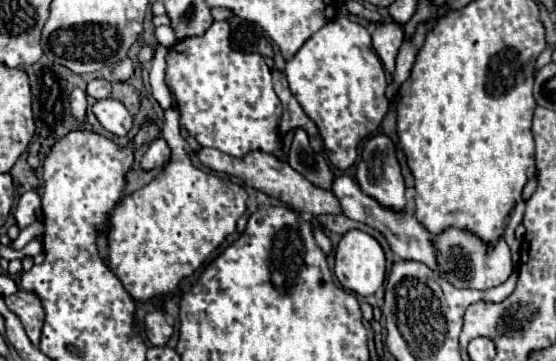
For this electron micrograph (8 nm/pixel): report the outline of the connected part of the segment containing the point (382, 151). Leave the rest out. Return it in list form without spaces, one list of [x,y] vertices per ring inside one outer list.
[[[378,135],[366,143],[362,161],[356,169],[356,181],[360,189],[382,207],[394,211],[406,209],[406,187],[396,159],[396,149],[386,135]]]

